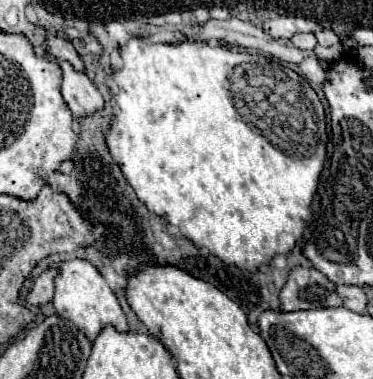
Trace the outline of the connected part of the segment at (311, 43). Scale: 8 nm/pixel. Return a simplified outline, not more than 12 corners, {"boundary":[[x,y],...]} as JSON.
{"boundary":[[296,34],[292,44],[298,48],[316,48],[314,34]]}

